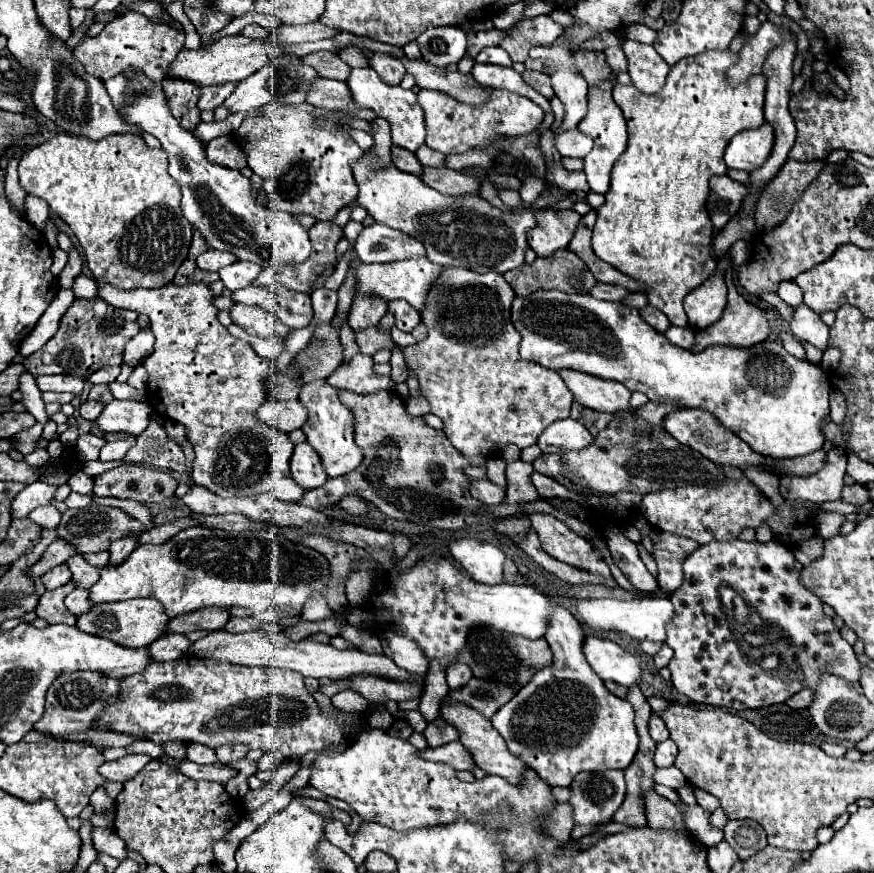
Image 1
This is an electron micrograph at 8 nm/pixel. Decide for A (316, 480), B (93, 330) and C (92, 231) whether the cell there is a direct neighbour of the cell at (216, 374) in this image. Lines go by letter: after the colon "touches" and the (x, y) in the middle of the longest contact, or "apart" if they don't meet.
A: touches (291, 473)
B: touches (118, 307)
C: touches (134, 288)

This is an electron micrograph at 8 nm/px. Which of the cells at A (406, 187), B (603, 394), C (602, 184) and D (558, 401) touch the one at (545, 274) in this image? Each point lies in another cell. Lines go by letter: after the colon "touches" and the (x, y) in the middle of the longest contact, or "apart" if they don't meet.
A: touches (513, 269)
B: apart
C: apart
D: touches (509, 284)

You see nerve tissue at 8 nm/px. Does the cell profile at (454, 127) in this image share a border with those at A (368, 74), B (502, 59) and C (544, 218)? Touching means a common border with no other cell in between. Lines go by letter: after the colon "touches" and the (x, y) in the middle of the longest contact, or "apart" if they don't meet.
A: touches (424, 117)
B: apart
C: apart

